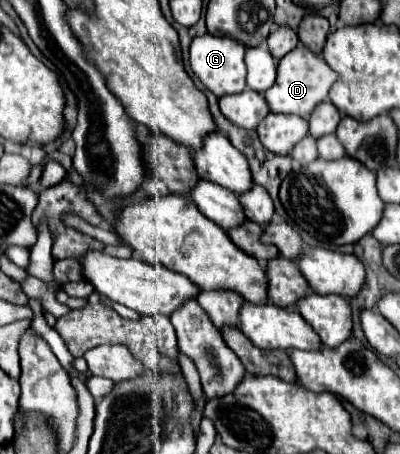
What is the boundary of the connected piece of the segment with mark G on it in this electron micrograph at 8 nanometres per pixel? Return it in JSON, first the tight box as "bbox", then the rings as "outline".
{"bbox":[189,34,247,98],"outline":[[[205,34],[205,36],[193,38],[189,48],[189,64],[195,76],[205,84],[205,88],[217,94],[217,98],[221,98],[225,94],[239,94],[245,90],[247,70],[245,70],[243,54],[245,54],[245,46],[239,44],[237,40]]]}

